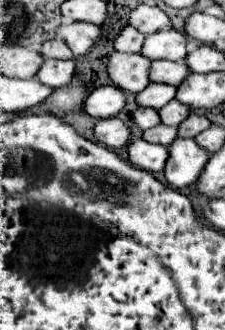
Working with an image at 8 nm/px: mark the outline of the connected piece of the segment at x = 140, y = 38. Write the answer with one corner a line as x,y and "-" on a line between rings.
127,25
115,37
113,47
115,51
123,51
123,53
139,53
143,41
145,41
145,35
139,33
137,29
131,29
131,25

